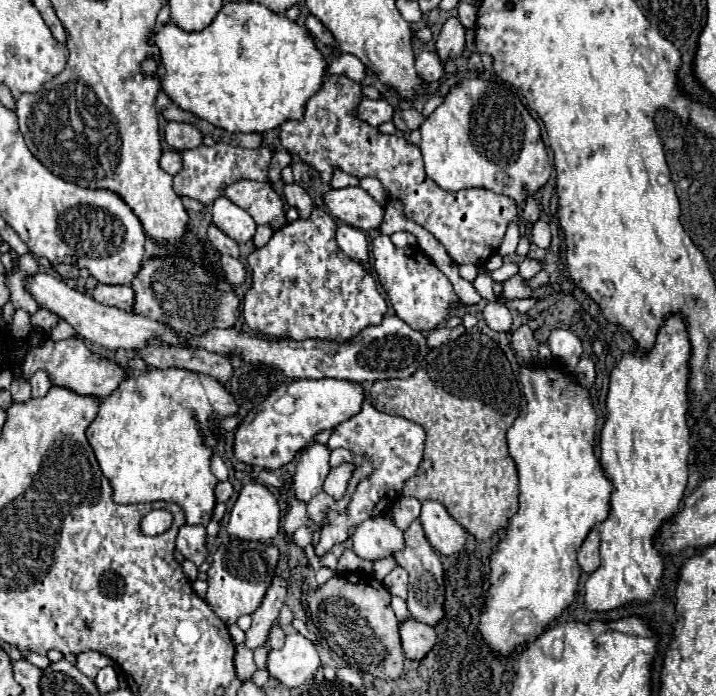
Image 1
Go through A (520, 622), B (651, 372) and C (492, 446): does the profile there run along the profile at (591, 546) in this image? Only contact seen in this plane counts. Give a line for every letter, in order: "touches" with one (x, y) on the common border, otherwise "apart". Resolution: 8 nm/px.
A: touches (580, 547)
B: touches (598, 551)
C: apart

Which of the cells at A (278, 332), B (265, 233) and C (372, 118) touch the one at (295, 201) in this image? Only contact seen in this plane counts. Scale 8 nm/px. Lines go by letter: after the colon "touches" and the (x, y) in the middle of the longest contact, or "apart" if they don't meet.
A: touches (309, 216)
B: apart
C: apart

